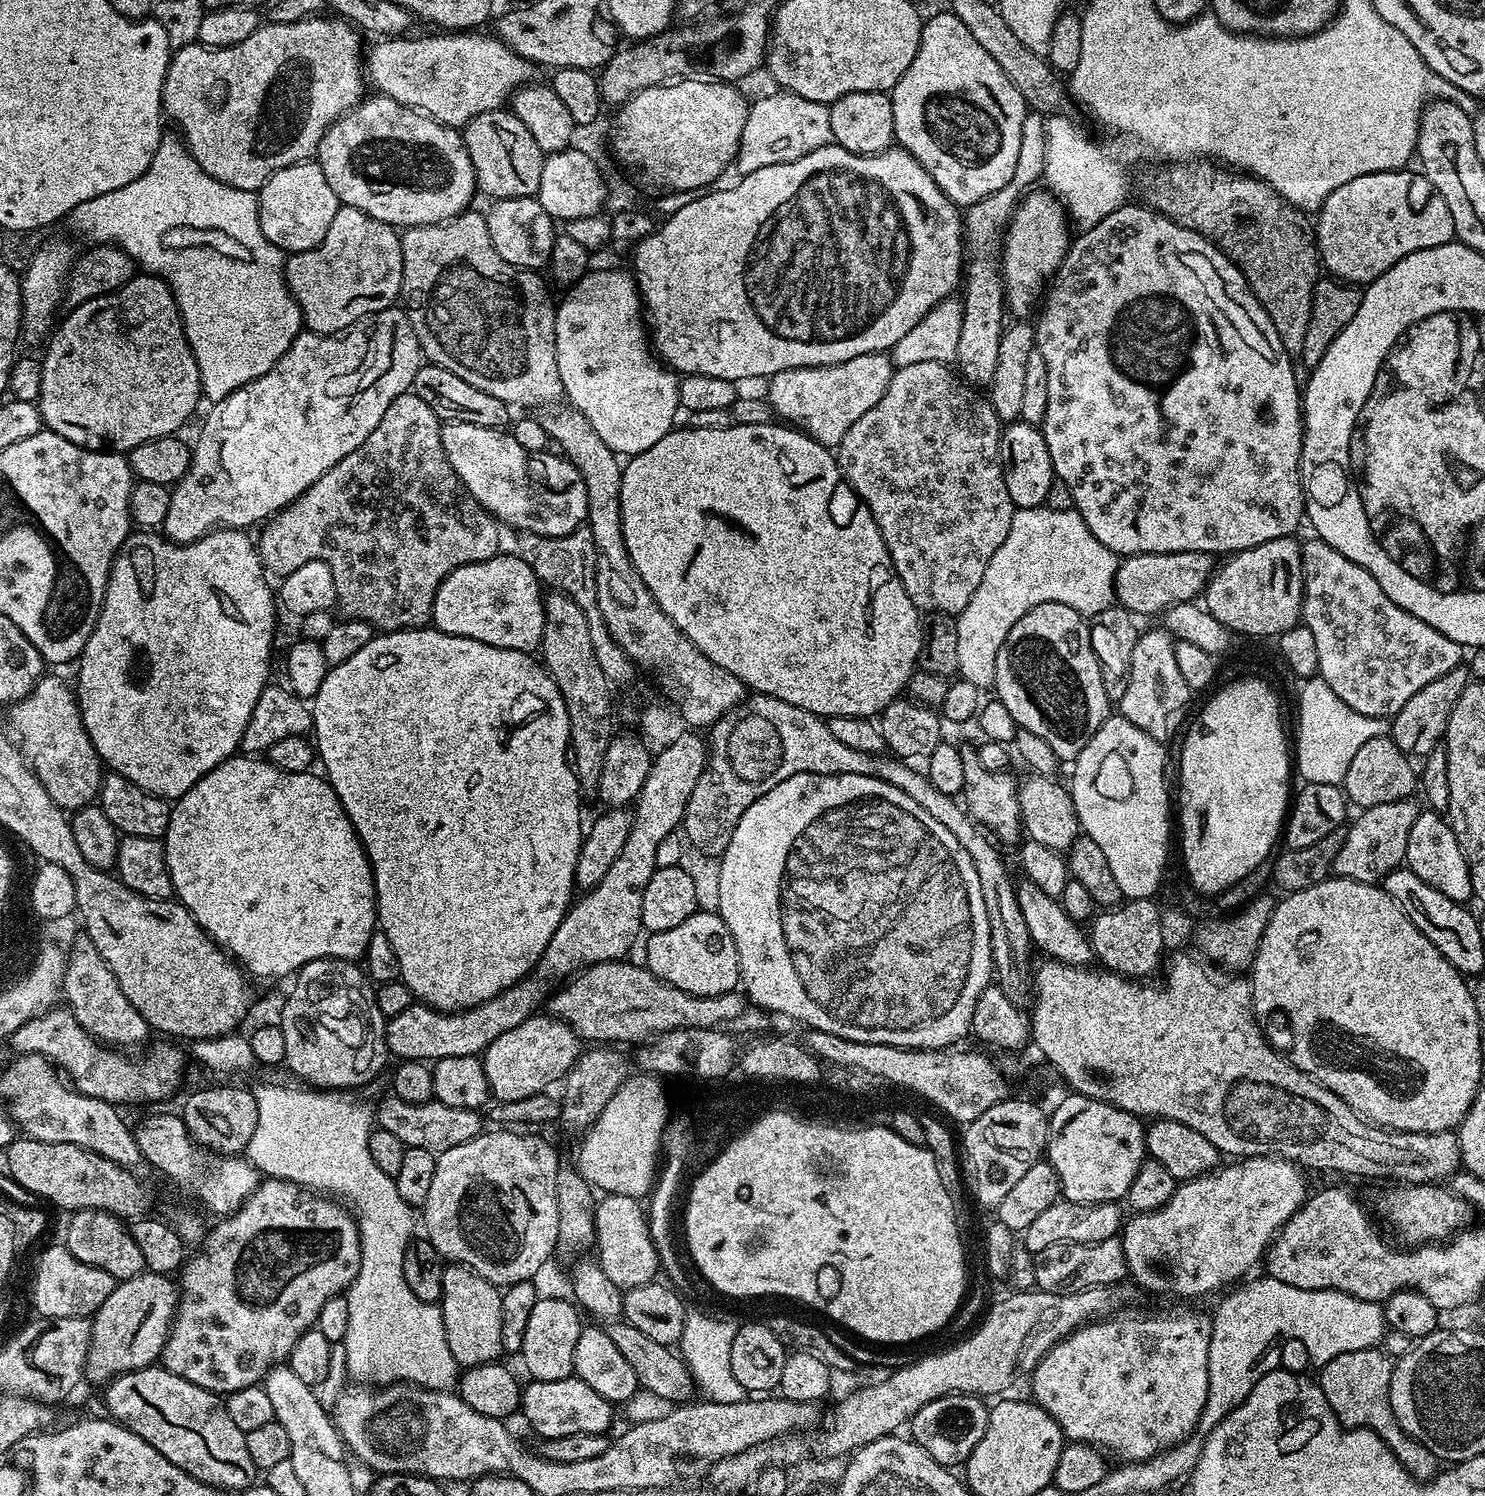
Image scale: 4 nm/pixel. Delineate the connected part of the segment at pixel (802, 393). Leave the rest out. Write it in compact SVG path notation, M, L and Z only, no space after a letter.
M882 352L862 354L858 358L850 358L846 362L827 364L826 366L791 368L770 377L767 381L766 399L773 413L781 421L795 426L801 432L808 433L820 444L839 446L844 435L850 430L850 426L854 426L854 422L858 422L858 418L862 418L862 414L866 414L866 410L878 406L882 394L886 394L886 388L890 386L893 371L894 365L891 355Z

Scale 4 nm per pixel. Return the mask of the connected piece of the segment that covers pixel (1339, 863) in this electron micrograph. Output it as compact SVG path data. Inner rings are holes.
M1409 798L1363 809L1360 817L1347 825L1346 842L1342 842L1338 858L1334 858L1333 873L1341 880L1379 885L1394 869L1401 867L1405 863L1406 842L1410 842L1410 826L1414 826L1422 811L1414 801Z

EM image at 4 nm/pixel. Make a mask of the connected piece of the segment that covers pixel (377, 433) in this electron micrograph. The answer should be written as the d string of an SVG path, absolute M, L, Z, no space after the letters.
M411 390L394 398L394 402L390 402L390 410L386 410L382 422L378 422L378 426L370 434L370 438L366 438L366 442L362 442L362 446L358 446L358 450L346 454L346 458L342 458L342 462L338 462L333 468L326 470L326 474L322 474L322 478L318 478L318 482L314 482L314 486L310 486L293 504L285 506L281 512L277 512L259 529L261 532L260 540L258 536L258 551L260 561L263 562L265 569L273 577L276 575L276 578L283 578L294 570L298 570L298 566L306 566L306 562L321 560L326 562L326 566L330 566L330 570L334 574L336 604L344 611L341 613L347 619L366 622L372 629L379 630L384 634L407 632L410 628L425 627L432 619L434 594L438 594L438 586L444 579L458 566L486 562L501 551L501 525L496 517L491 516L468 493L466 486L458 478L458 474L454 474L454 466L450 466L450 462L446 458L446 450L442 450L441 423L440 417L434 414L434 410L430 410L430 406L426 406L426 402L422 402L422 398L418 398Z

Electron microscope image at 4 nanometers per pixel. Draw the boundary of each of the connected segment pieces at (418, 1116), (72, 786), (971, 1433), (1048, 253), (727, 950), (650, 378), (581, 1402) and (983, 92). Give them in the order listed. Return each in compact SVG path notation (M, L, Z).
M392 1094L389 1095L389 1100L384 1100L377 1106L376 1112L374 1111L374 1120L379 1127L390 1130L390 1134L394 1134L394 1138L398 1138L398 1142L402 1142L405 1148L421 1148L439 1154L450 1150L450 1146L462 1146L462 1142L470 1142L485 1131L486 1124L480 1115L481 1113L475 1108L446 1106L435 1098L426 1104L411 1104L410 1102L402 1102Z
M45 674L26 698L7 711L11 735L18 741L24 761L32 767L38 782L42 782L46 794L54 798L56 805L75 810L93 803L100 795L106 768L86 734L75 691L69 685L67 688L58 677Z
M953 1394L943 1396L918 1410L910 1421L911 1439L916 1441L934 1462L955 1469L956 1464L963 1465L970 1458L974 1446L982 1442L982 1434L986 1434L989 1405L979 1396Z
M1029 191L1020 200L1013 210L1012 220L1009 221L1002 239L1002 275L1006 285L1006 308L1016 318L1031 317L1032 307L1034 312L1046 285L1060 268L1070 243L1070 217L1064 205L1051 191L1036 191Z
M697 910L678 926L651 933L647 939L643 963L662 982L695 996L721 996L737 991L741 983L738 950L719 911Z
M621 269L589 271L571 288L556 308L555 357L561 375L565 399L594 427L610 450L631 458L648 450L668 432L673 431L676 414L680 412L680 381L654 354L644 321L644 308L635 279Z
M573 1374L558 1382L532 1380L525 1383L520 1393L520 1412L528 1419L529 1426L547 1441L566 1438L566 1434L607 1433L612 1424L614 1406Z
M951 10L943 11L937 16L932 16L929 20L927 17L923 21L918 54L914 54L914 62L910 62L906 74L902 74L902 78L898 78L898 82L891 90L890 95L894 106L894 134L896 135L895 143L907 150L924 167L926 174L930 174L930 178L934 178L934 182L942 190L942 194L946 194L946 198L950 198L950 202L957 208L965 210L979 199L986 198L995 191L1004 190L1007 183L1013 178L1014 168L1018 161L1018 148L1021 145L1022 122L1030 109L1025 104L1018 86L1014 86L1014 82L1010 82L1010 78L1006 78L1002 66L998 66L998 62L994 62L994 58L990 58L990 54L986 54L986 50L982 50L982 45L974 39L974 34L970 34L970 30L966 30L962 18L958 18Z

